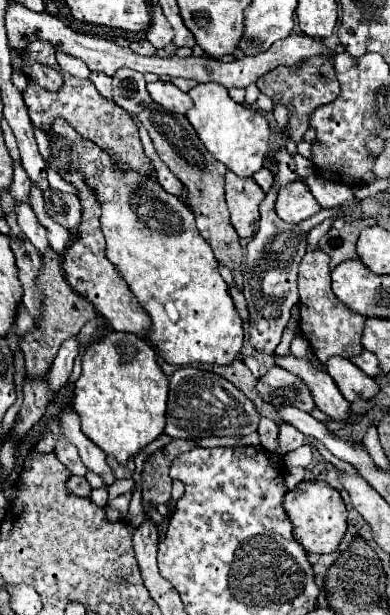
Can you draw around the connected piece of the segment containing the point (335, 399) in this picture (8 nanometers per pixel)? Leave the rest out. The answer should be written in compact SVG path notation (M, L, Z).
M287 353L283 357L273 355L275 357L275 365L291 371L293 375L297 375L299 379L303 379L303 383L309 387L315 407L321 409L323 413L327 413L329 417L343 421L347 419L347 411L349 411L349 403L339 395L339 389L335 387L335 381L325 373L315 369L307 359L295 357L293 353Z

